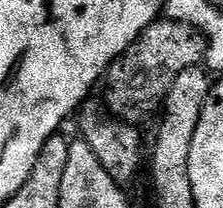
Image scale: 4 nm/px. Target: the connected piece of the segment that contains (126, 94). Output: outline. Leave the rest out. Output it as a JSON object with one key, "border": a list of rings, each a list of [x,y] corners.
{"border":[[[167,17],[160,19],[159,23],[157,20],[145,27],[142,36],[108,68],[110,84],[106,87],[106,103],[110,106],[110,115],[119,120],[136,121],[152,114],[157,107],[159,110],[179,71],[203,62],[204,39],[197,27]]]}

